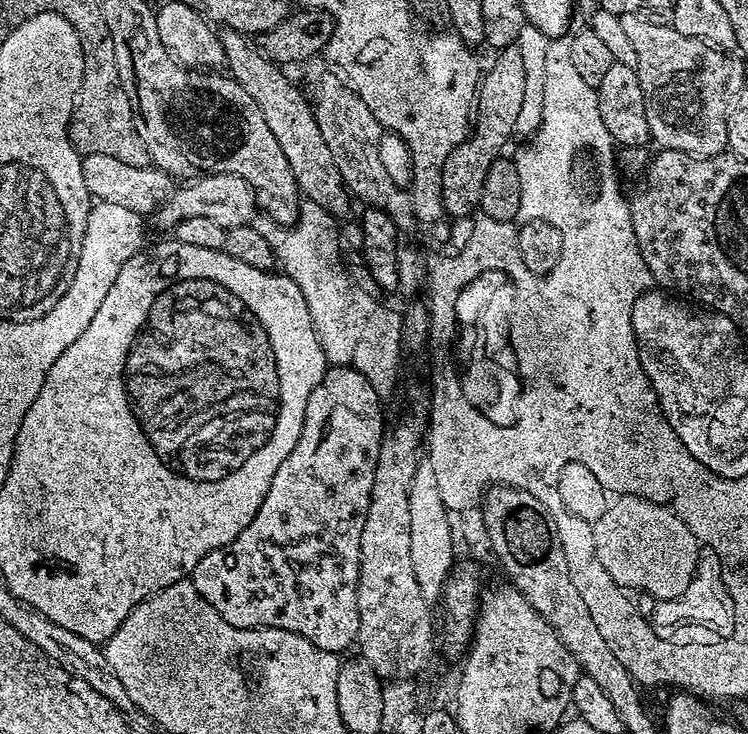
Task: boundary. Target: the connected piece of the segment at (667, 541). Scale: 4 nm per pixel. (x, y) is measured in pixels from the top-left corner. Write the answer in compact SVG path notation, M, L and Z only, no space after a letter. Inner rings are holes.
M648 500L602 502L602 520L581 518L591 540L591 561L596 561L620 594L651 596L654 601L674 599L695 578L700 541L680 518L668 520L666 511L650 510ZM640 536L640 544L627 544Z

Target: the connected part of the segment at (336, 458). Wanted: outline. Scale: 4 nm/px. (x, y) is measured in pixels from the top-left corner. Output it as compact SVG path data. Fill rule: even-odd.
M332 366L324 374L324 381L318 386L314 386L314 394L310 394L310 402L306 402L306 418L302 426L302 434L290 450L286 462L278 466L278 474L274 474L274 482L270 482L270 490L266 490L266 498L254 514L250 526L234 538L225 548L220 548L217 552L206 554L202 562L191 574L193 588L198 590L198 594L209 608L213 608L226 620L230 626L238 628L277 628L298 634L306 638L314 646L318 646L324 652L343 653L343 648L353 647L356 644L356 635L360 625L360 615L358 614L358 582L360 581L360 559L362 558L362 528L366 526L366 514L370 510L370 496L374 486L374 474L376 473L376 463L380 453L380 443L384 441L386 435L386 423L384 424L384 412L380 409L382 404L381 396L376 393L374 386L358 370L345 366Z

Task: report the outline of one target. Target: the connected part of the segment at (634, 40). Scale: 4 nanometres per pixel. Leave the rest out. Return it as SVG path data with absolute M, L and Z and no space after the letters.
M636 14L620 17L622 30L626 38L630 38L630 46L636 51L636 73L642 82L642 94L646 98L646 122L650 122L652 140L660 148L669 148L685 152L691 156L719 156L728 147L726 138L726 102L730 88L724 83L728 80L728 64L725 53L713 48L705 40L690 38L686 34L678 34L671 24L654 26L654 22L646 22L646 18L638 18Z

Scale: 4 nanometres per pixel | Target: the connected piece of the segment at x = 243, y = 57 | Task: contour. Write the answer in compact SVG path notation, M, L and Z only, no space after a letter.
M231 30L223 34L222 56L228 59L227 71L258 102L262 116L266 118L266 126L274 130L274 138L278 138L278 146L282 146L282 154L286 154L286 162L290 162L290 170L294 170L301 193L325 208L329 215L342 218L351 210L354 200L344 184L330 146L326 146L326 138L322 138L322 130L318 130L316 113L309 97L307 100L300 93L299 86L284 73L287 71L281 65L273 64L257 45L255 48L249 37Z

